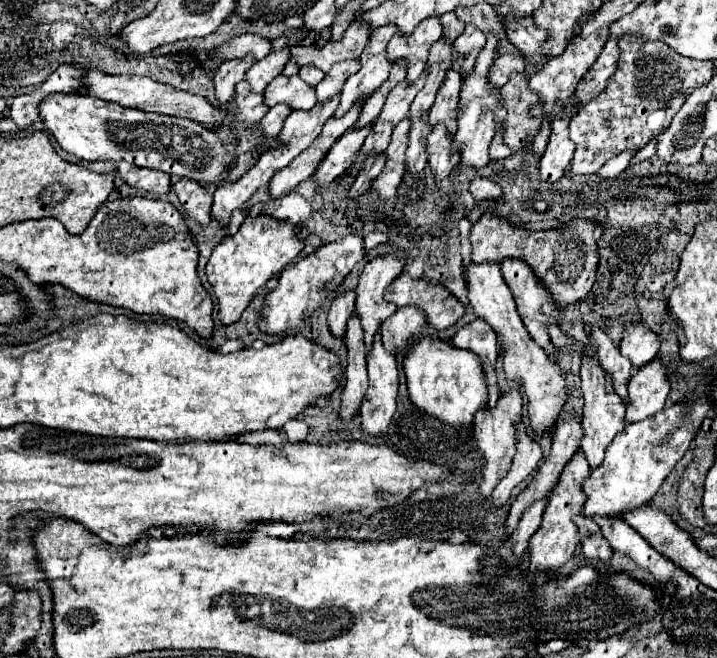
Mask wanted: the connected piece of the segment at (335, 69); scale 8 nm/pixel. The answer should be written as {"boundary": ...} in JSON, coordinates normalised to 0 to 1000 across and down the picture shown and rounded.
{"boundary":[[[478,93],[478,96],[467,96],[462,102],[462,108],[453,114],[453,120],[439,132],[442,141],[442,157],[453,157],[456,150],[462,150],[464,144],[470,144],[481,126],[481,120],[487,114],[492,114],[501,105],[501,93]]]}

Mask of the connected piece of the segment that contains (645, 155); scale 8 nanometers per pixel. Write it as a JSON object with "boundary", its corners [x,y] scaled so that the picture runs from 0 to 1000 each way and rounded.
{"boundary":[[[911,208],[900,223],[894,223],[888,233],[886,233],[886,239],[880,242],[880,248],[877,251],[886,251],[886,248],[894,248],[894,245],[900,245],[900,242],[905,242],[905,239],[911,239],[914,236],[914,220],[916,220],[916,208]]]}

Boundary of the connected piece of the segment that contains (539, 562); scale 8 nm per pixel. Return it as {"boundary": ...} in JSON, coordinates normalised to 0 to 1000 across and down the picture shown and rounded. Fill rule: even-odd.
{"boundary":[[[808,685],[796,695],[794,707],[788,707],[780,734],[774,737],[774,743],[766,752],[766,764],[760,771],[757,780],[757,792],[752,798],[752,804],[743,810],[743,816],[738,819],[738,871],[766,871],[766,877],[771,877],[780,862],[785,856],[791,856],[805,828],[808,828],[808,810],[805,810],[805,798],[799,795],[799,786],[810,780],[813,764],[816,764],[816,749],[813,749],[813,731],[821,725],[821,704],[816,698],[816,691]]]}

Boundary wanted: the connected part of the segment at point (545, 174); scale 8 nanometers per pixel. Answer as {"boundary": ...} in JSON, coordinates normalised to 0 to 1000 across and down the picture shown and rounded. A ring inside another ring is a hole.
{"boundary":[[[782,178],[768,184],[766,220],[752,245],[752,266],[760,278],[777,278],[788,266],[794,245],[799,239],[802,220],[794,211],[794,181],[796,178]]]}

